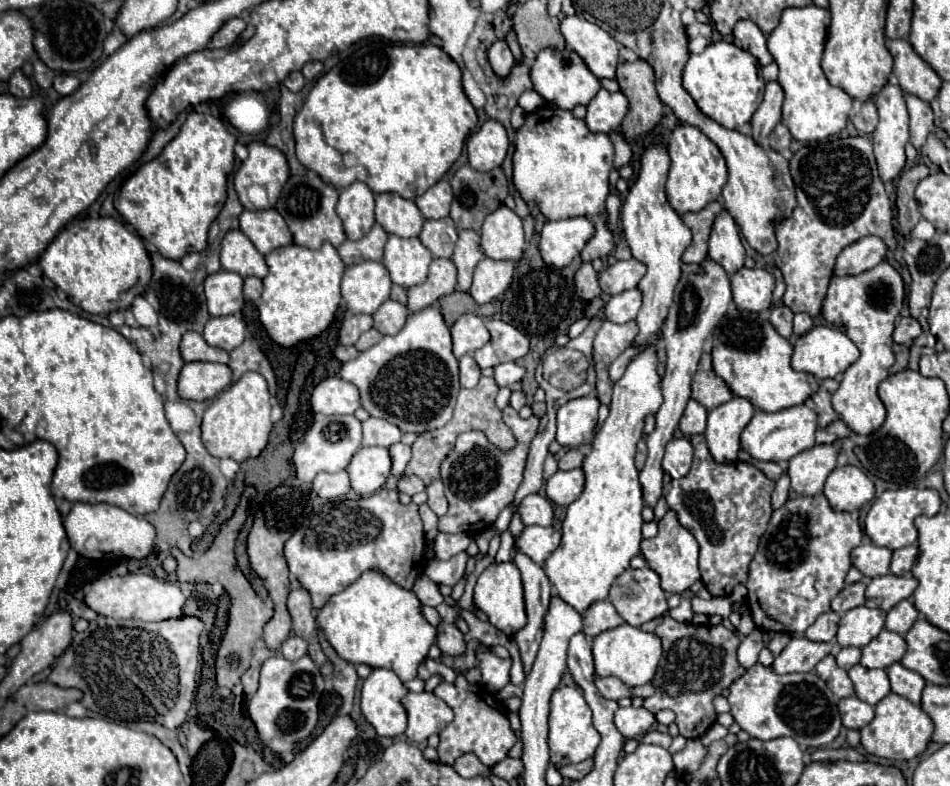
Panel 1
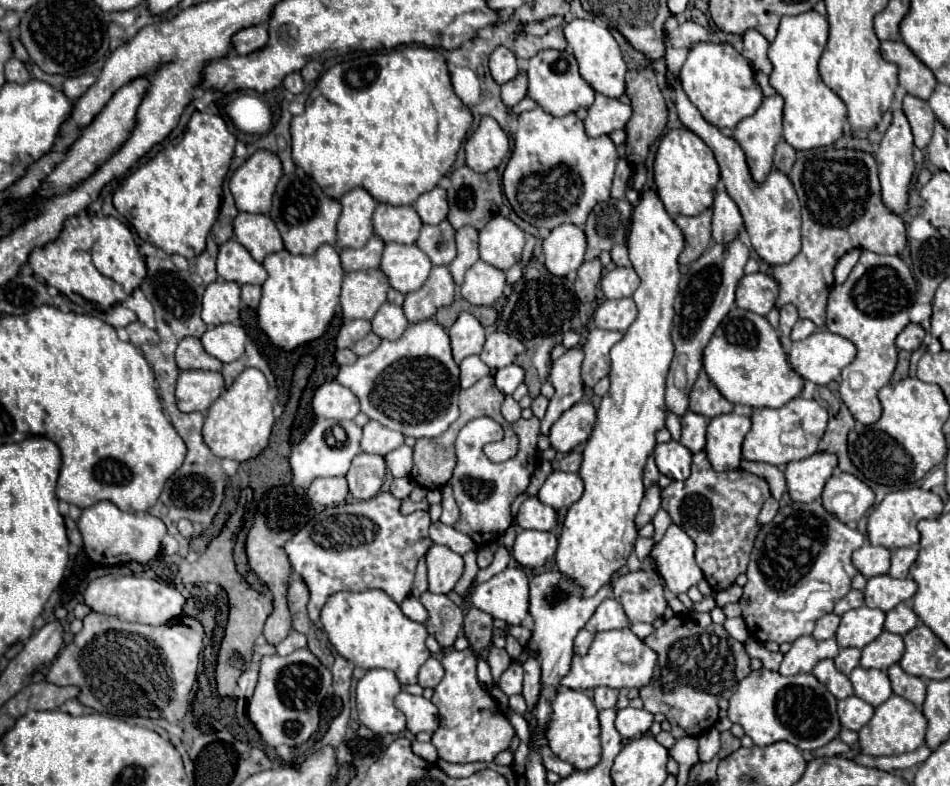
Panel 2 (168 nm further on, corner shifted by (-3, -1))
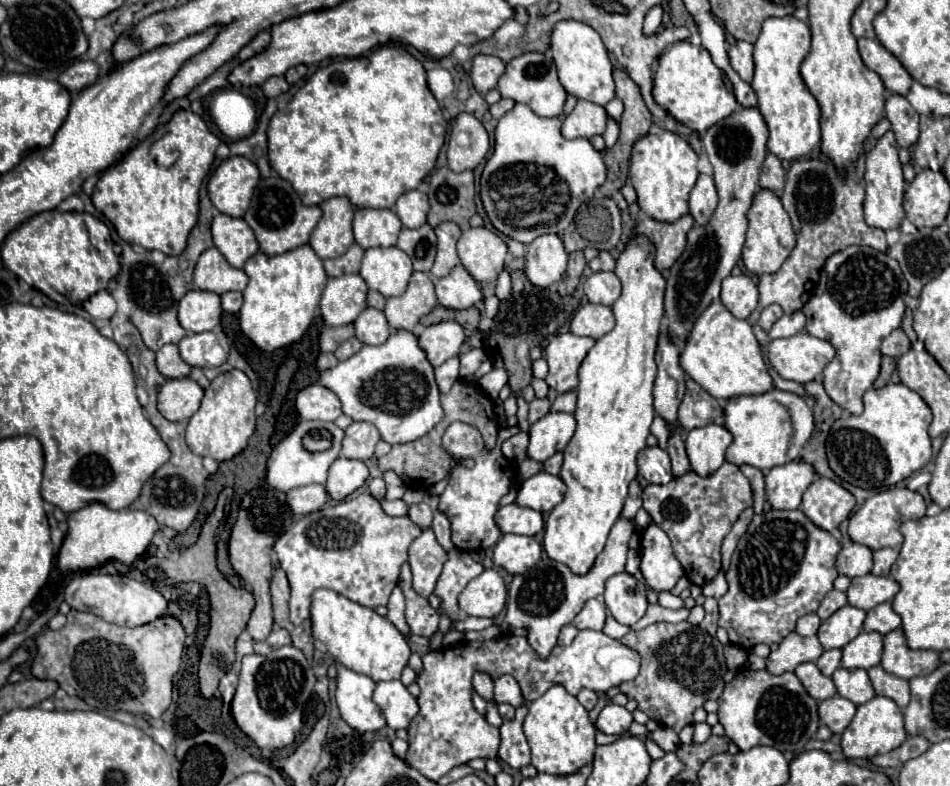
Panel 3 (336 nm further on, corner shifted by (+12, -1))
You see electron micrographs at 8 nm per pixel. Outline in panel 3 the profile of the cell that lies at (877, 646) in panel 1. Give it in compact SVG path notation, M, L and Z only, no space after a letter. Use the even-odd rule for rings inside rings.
M860 632L842 648L844 668L872 668L882 656L882 636L878 632Z

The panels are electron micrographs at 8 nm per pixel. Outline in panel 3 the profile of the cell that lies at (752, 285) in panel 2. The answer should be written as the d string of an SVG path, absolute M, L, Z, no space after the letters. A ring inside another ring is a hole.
M746 274L728 276L722 280L720 298L736 318L748 318L758 304L758 288Z

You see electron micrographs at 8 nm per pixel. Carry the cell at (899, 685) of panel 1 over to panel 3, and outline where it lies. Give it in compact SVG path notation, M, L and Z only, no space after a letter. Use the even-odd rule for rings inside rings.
M874 666L868 670L870 680L874 684L874 690L878 696L886 696L892 698L900 708L906 708L906 704L910 702L910 686L908 680L896 678L892 674L888 674L882 666Z

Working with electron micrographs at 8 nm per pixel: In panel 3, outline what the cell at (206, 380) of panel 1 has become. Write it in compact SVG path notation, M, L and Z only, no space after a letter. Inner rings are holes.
M190 378L166 380L158 392L158 410L170 422L188 420L202 402L204 390Z

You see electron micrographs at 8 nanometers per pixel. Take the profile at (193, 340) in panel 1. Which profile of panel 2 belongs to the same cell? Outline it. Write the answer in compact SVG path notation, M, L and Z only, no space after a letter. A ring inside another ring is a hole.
M183 338L177 346L175 360L179 370L221 370L223 366L223 362L203 350L199 338Z

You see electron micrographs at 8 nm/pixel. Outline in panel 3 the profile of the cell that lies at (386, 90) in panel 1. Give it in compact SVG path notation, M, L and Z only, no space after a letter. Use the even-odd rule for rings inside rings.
M380 46L376 48L370 56L360 56L360 58L344 58L344 60L334 60L328 66L316 70L306 84L294 94L292 102L288 102L288 106L284 110L278 110L268 124L268 160L270 166L280 174L280 178L284 178L286 182L292 184L292 188L300 194L302 202L306 206L318 206L320 202L334 198L334 196L346 196L352 206L356 208L392 208L398 200L400 194L418 188L418 184L432 172L438 152L444 146L444 134L446 134L446 120L442 116L442 110L436 102L436 98L432 96L432 92L428 90L426 84L426 72L422 68L422 64L412 58L404 48L400 46ZM438 124L442 126L442 134L436 132Z

